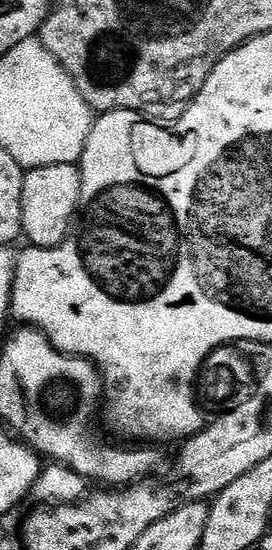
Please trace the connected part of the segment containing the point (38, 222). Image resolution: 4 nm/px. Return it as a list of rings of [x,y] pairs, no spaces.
[[[49,164],[26,171],[21,184],[23,238],[41,248],[53,248],[64,242],[75,221],[80,196],[81,172],[76,164]]]

